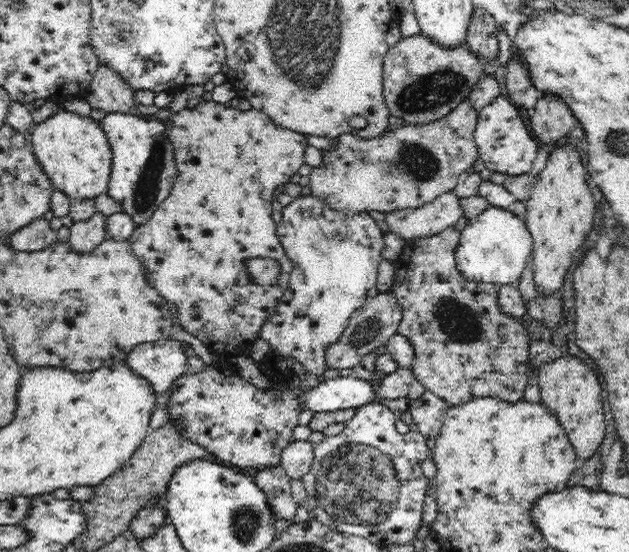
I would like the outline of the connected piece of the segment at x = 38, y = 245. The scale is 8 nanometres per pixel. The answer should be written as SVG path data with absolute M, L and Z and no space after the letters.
M43 216L14 232L9 238L8 246L16 252L36 252L58 240L57 232L50 228L49 221Z

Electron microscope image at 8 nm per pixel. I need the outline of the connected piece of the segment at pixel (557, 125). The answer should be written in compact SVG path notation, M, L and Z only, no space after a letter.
M540 96L535 108L527 110L534 138L553 144L567 136L576 125L574 114L562 98Z

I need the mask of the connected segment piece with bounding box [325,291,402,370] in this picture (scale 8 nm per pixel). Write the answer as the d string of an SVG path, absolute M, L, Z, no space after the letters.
M392 291L378 292L374 297L367 297L366 302L350 316L350 322L342 336L326 348L326 368L353 368L360 364L363 356L372 354L376 348L384 346L391 336L398 332L402 320L402 307L398 304Z

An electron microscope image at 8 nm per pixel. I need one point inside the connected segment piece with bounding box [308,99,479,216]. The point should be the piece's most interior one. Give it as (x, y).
(403, 169)

